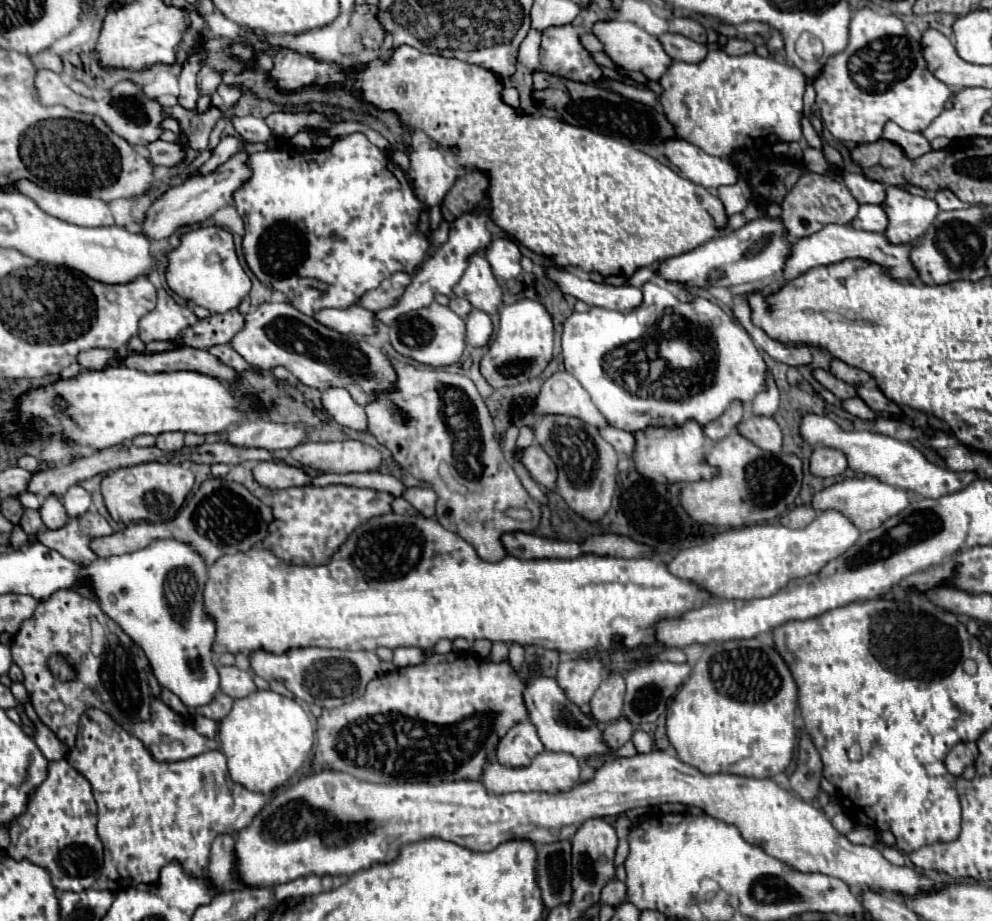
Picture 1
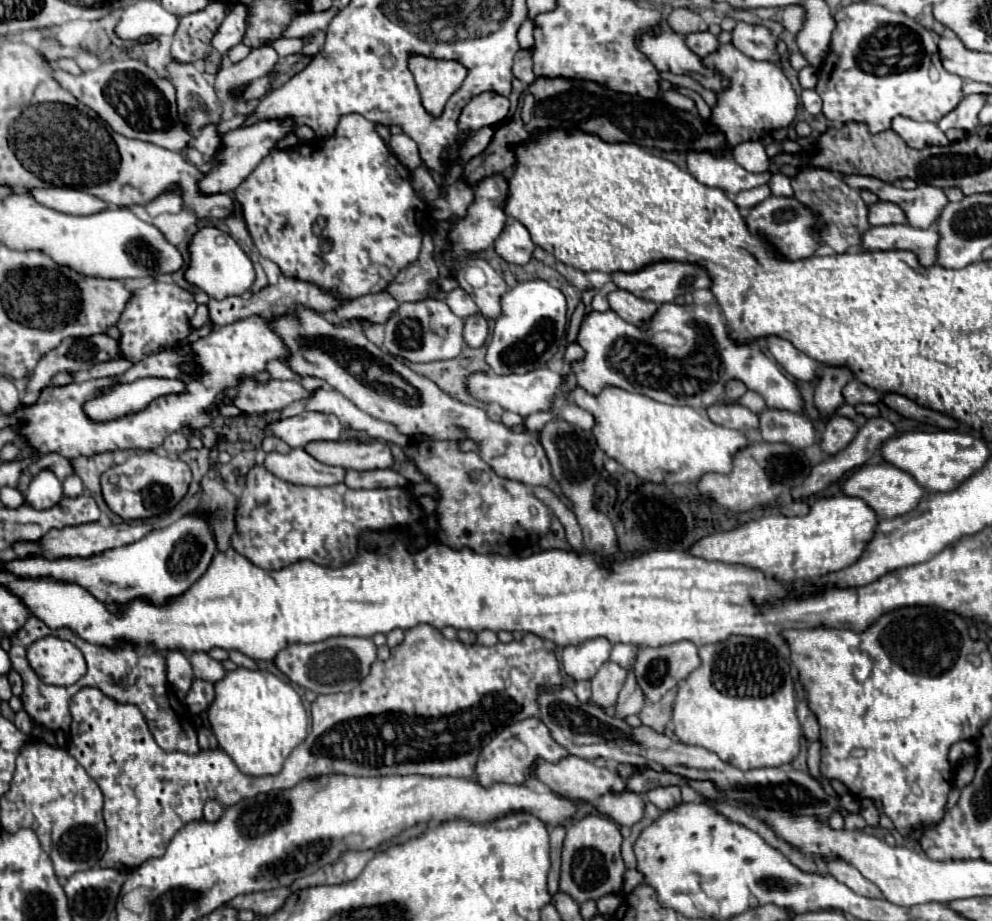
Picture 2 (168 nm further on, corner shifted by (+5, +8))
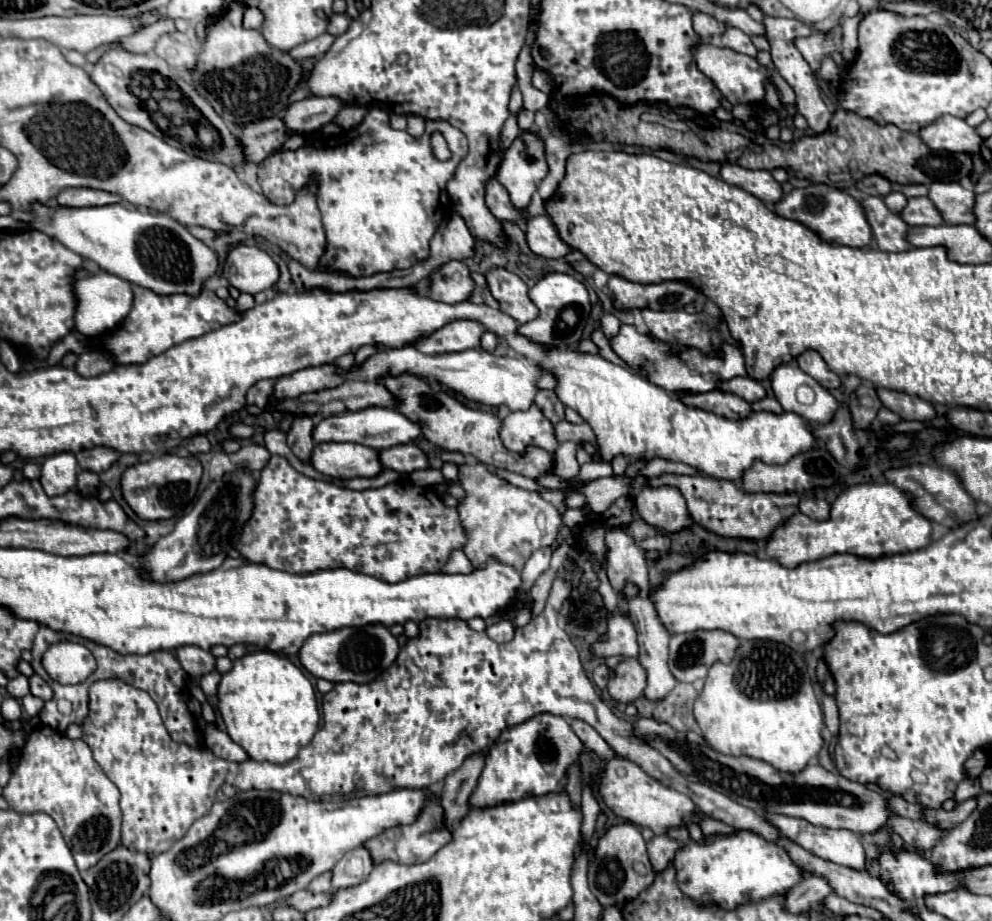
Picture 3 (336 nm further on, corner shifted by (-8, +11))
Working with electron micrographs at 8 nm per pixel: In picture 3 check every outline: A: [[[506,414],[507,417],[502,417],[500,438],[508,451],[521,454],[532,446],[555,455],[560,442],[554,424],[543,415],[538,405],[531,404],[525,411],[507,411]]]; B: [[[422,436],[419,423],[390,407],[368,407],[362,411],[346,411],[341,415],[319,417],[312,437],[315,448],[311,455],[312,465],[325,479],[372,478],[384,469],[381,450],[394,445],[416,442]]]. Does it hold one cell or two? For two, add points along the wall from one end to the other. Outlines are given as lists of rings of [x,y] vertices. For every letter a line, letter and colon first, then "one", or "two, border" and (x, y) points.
A: one
B: two, border (315, 444), (319, 442), (352, 441), (380, 450)

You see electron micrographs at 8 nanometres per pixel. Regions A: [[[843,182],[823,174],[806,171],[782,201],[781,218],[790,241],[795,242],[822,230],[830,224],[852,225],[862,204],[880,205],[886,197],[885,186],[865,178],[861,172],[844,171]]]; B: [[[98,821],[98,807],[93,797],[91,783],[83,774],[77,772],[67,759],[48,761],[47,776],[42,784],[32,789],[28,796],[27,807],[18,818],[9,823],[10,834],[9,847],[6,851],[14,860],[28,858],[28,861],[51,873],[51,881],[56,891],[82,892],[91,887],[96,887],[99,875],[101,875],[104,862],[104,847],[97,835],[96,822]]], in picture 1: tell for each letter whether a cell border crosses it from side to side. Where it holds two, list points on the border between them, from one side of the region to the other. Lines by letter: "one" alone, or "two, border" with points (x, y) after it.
A: two, border (842, 182), (850, 193), (860, 204)
B: one

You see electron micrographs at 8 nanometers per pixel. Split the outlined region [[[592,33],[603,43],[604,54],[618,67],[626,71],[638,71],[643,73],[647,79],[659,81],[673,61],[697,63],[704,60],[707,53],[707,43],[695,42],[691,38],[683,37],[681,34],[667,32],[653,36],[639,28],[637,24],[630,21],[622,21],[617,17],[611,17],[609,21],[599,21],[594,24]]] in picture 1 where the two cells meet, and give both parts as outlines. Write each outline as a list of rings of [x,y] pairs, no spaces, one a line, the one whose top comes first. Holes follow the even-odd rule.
[[[611,17],[609,21],[599,21],[594,24],[592,33],[603,43],[604,54],[618,67],[626,71],[638,71],[647,79],[659,81],[674,60],[665,52],[658,36],[653,36],[630,21],[622,21]]]
[[[667,32],[659,35],[659,41],[665,52],[674,61],[697,63],[704,60],[707,53],[707,43],[695,42],[691,38],[683,37],[681,34]]]

